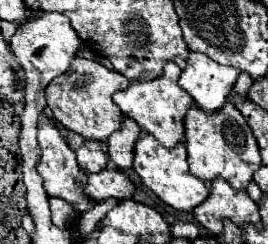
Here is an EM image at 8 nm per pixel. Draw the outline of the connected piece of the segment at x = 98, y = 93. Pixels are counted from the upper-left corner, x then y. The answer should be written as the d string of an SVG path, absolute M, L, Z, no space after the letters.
M75 59L69 71L65 71L63 75L59 75L49 83L47 103L55 119L65 129L79 133L83 139L105 143L109 135L121 127L123 121L123 115L111 97L115 91L125 91L125 87L129 87L129 81L121 73L107 69L97 61Z

